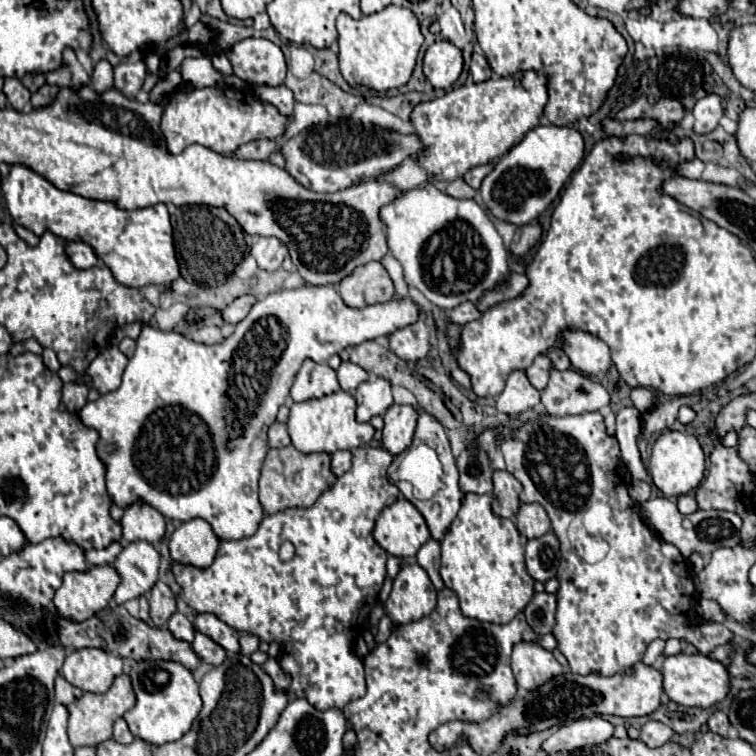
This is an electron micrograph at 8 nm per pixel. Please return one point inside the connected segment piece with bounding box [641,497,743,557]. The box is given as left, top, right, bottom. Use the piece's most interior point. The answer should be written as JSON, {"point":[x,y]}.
{"point":[702,532]}

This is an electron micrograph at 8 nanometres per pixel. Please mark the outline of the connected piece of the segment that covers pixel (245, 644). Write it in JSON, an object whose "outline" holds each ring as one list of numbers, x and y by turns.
{"outline":[[243,634,239,638,241,645,240,653,244,655,251,655,253,652,258,650,260,639,254,635]]}

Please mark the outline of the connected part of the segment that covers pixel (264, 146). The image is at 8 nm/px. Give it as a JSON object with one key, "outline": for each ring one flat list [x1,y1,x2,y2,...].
{"outline":[[251,141,237,149,235,157,239,159,261,159,265,161,271,153,279,153,281,147,277,141]]}

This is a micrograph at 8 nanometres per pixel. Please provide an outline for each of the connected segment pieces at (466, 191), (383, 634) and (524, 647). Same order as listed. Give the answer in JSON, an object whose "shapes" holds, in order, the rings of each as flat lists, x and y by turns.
{"shapes":[[[461,177,449,183,447,193,449,193,449,195,455,195,457,199,473,199,473,197,477,195,477,191,475,191,471,185,467,185]],[[385,614,378,624,378,632,375,636,375,642,385,642,392,633,393,628,391,627,394,627,394,625,392,621,389,620,389,617]],[[517,643,511,655,511,669,517,685,525,691,535,691,563,673,555,657,537,643]]]}

